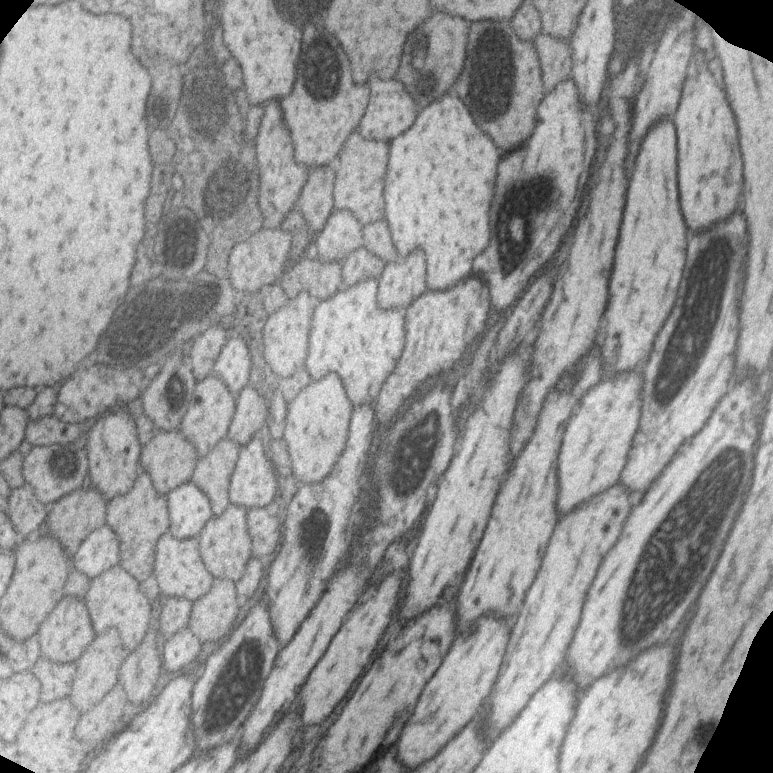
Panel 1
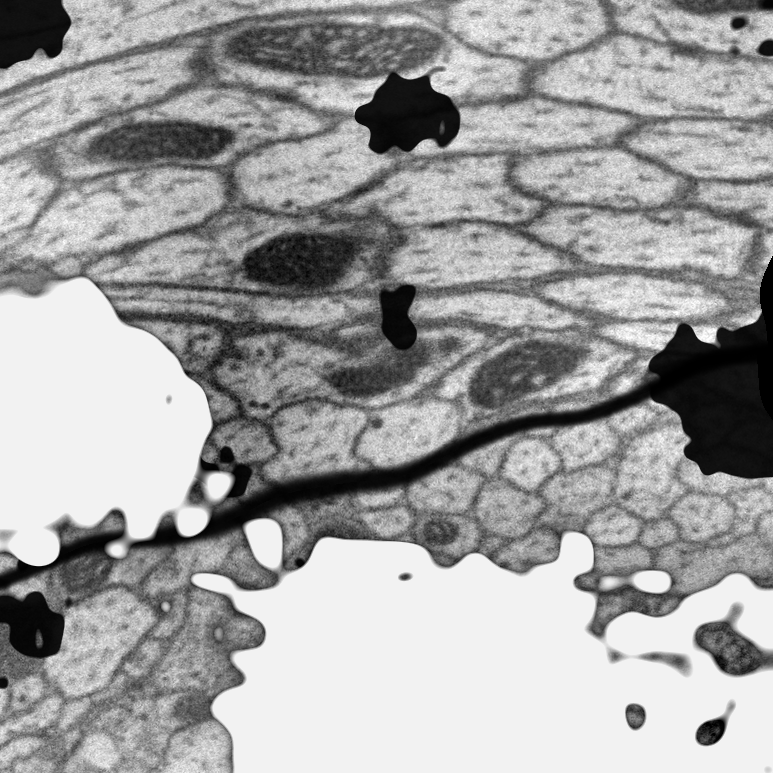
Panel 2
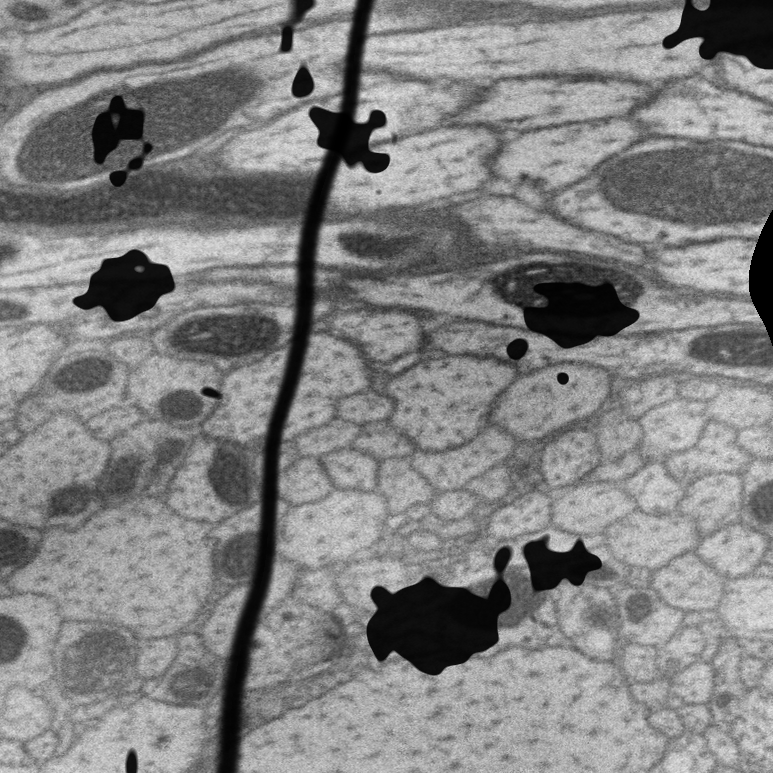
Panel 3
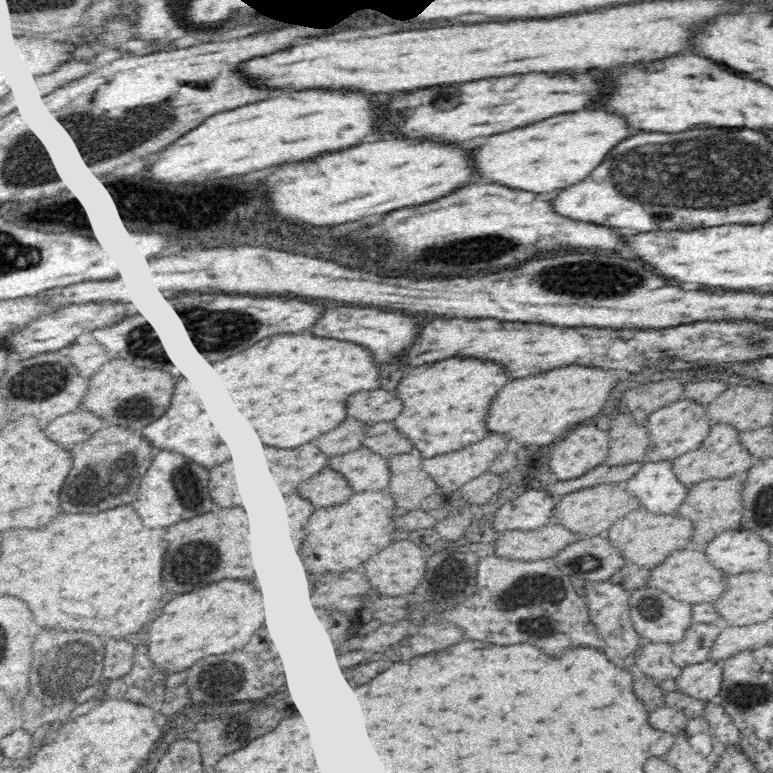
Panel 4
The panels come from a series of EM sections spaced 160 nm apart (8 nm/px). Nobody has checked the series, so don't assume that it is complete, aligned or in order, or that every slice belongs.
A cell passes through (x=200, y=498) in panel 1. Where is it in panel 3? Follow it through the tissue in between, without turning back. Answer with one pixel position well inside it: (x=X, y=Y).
(x=653, y=488)

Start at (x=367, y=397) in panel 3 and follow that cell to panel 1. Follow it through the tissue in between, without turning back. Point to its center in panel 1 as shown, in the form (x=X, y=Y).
(x=399, y=284)

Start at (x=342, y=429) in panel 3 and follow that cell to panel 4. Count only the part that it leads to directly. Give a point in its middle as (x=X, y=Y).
(x=349, y=436)

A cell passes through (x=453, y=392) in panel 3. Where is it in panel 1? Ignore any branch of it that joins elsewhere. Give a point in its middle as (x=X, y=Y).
(x=350, y=337)

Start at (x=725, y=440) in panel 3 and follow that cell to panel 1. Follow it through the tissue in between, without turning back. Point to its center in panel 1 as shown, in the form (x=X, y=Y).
(x=179, y=573)

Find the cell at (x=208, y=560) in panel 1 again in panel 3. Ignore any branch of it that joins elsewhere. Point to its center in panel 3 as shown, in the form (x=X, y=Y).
(x=674, y=428)

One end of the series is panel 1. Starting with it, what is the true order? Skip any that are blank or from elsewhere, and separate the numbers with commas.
1, 2, 4, 3

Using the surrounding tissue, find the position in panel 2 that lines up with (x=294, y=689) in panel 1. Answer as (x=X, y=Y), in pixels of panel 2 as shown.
(x=628, y=324)

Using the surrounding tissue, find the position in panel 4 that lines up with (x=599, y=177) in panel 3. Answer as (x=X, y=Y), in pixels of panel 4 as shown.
(x=625, y=169)

